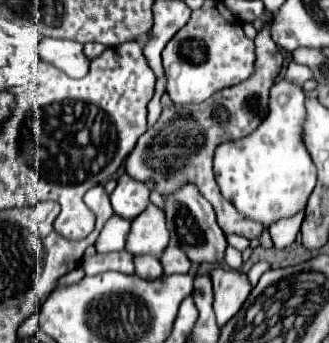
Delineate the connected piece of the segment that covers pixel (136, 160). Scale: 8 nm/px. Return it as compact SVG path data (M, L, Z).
M268 27L258 33L254 39L256 43L256 73L236 85L222 89L220 93L214 93L206 101L198 105L174 105L172 117L160 127L160 119L138 139L136 149L126 159L126 173L142 181L150 191L158 191L160 195L168 197L176 193L180 187L192 183L198 187L198 191L214 205L216 215L218 215L218 225L220 229L228 233L238 233L248 239L260 237L264 231L264 225L258 221L252 221L244 217L242 213L236 211L236 207L226 201L220 193L220 187L214 179L212 171L212 161L214 161L214 151L218 145L226 141L238 141L246 135L250 135L266 117L268 103L270 103L270 89L280 73L282 67L282 55L276 47L276 43L270 37Z

